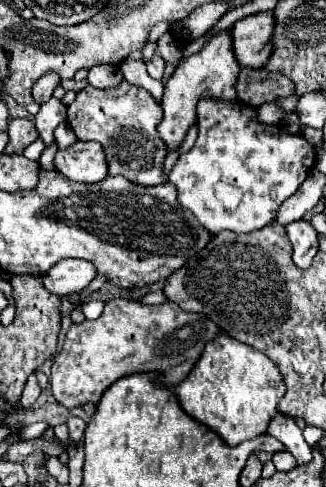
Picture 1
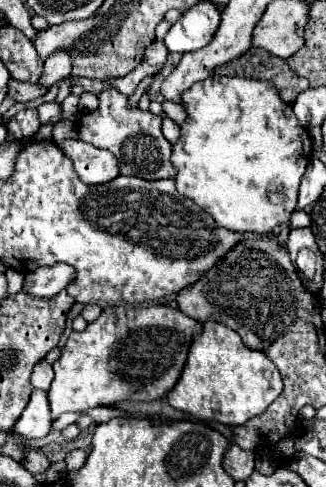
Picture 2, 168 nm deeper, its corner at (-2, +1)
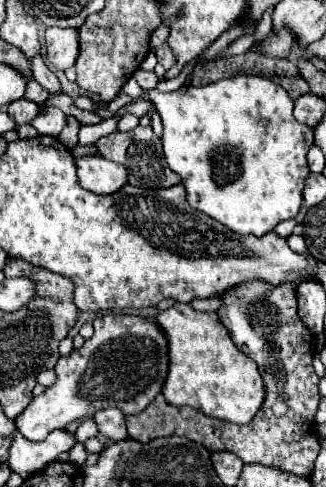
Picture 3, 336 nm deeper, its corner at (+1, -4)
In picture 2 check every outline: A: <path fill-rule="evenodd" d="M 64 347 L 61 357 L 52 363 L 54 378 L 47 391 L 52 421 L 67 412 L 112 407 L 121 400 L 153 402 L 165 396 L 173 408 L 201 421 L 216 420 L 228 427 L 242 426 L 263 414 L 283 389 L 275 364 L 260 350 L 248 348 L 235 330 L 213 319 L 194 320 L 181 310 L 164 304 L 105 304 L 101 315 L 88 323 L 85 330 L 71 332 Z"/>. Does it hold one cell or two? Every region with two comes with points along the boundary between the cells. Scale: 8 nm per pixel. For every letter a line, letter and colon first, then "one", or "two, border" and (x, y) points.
A: two, border (200, 321), (201, 328), (189, 344), (186, 359), (178, 380), (166, 396)

